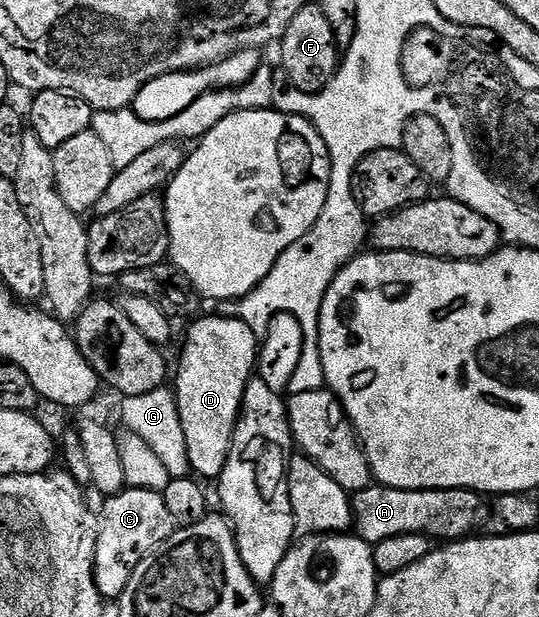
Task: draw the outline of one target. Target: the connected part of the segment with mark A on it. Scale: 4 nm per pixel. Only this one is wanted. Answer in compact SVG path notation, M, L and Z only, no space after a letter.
M372 486L354 493L353 512L357 517L357 532L368 544L380 544L385 538L397 538L397 534L421 534L439 542L458 542L470 537L474 528L482 529L489 515L489 504L472 488L430 488L429 490L401 490Z

